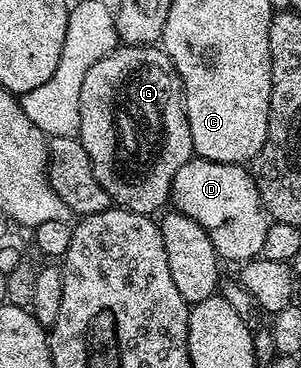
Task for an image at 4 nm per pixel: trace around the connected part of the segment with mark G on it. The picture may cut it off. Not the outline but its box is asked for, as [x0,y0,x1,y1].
[78,44,194,216]

